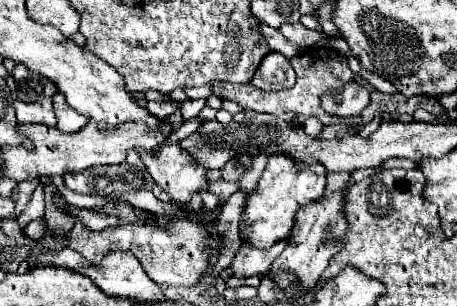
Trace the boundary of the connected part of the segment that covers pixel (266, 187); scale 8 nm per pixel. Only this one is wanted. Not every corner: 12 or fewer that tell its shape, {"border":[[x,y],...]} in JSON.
{"border":[[269,156],[239,220],[245,244],[287,238],[323,196],[323,164]]}

